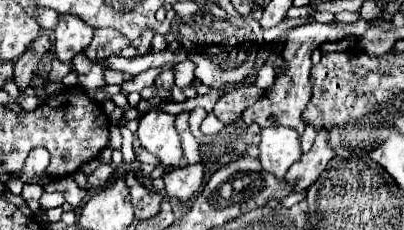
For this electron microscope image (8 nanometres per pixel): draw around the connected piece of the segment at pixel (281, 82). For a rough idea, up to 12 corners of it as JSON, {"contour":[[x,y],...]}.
{"contour":[[332,25],[296,27],[282,71],[264,93],[266,119],[304,131],[312,51],[346,35]]}

